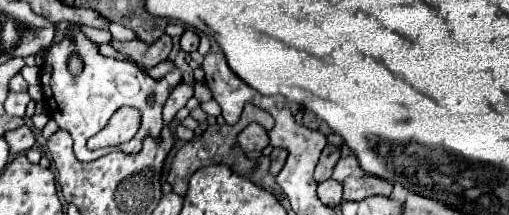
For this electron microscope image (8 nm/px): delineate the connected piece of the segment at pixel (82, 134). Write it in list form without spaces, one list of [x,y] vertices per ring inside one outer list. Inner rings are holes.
[[[56,23],[58,31],[72,33],[76,39],[64,39],[56,45],[50,47],[48,59],[44,61],[42,69],[42,91],[44,91],[44,103],[48,105],[52,119],[58,123],[60,129],[66,129],[73,139],[73,150],[76,158],[82,162],[90,162],[113,151],[124,151],[124,153],[138,153],[142,149],[144,137],[158,137],[162,131],[162,107],[170,95],[170,91],[182,81],[182,71],[174,69],[162,79],[154,81],[144,73],[136,63],[132,61],[122,61],[122,59],[112,59],[112,57],[102,57],[98,53],[98,45],[88,41],[80,31],[68,31],[70,23]],[[70,55],[78,55],[82,59],[82,73],[72,75],[68,71],[68,59]],[[148,97],[154,97],[154,103],[148,103]],[[118,107],[136,107],[142,113],[142,127],[140,131],[124,145],[120,147],[110,147],[110,149],[100,149],[91,151],[87,148],[87,140],[96,135],[104,125],[108,123],[110,115]]]

